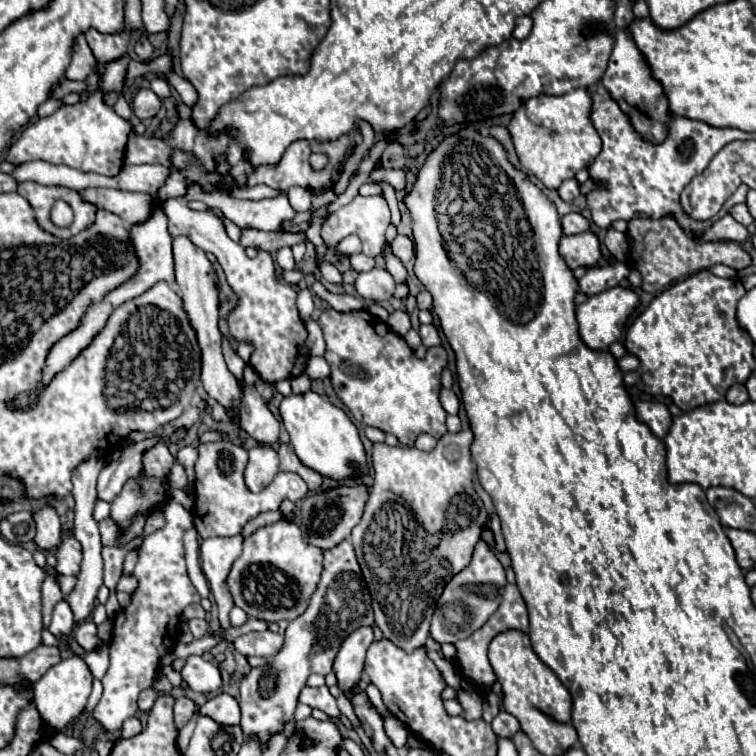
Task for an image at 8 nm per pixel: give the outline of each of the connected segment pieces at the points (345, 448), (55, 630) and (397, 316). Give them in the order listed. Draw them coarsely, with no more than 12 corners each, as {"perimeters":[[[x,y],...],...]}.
{"perimeters":[[[313,391],[279,411],[295,455],[335,481],[369,473],[347,413]],[[67,601],[55,605],[51,631],[59,641],[75,627]],[[395,311],[387,319],[387,327],[405,335],[411,329],[409,315]]]}

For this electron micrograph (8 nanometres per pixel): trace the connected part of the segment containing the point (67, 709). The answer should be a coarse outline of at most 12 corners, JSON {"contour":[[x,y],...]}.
{"contour":[[59,661],[35,683],[35,707],[49,735],[85,709],[87,663]]}

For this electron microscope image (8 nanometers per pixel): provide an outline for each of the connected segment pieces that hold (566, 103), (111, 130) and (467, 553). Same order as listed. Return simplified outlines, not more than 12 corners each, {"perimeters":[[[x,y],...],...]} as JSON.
{"perimeters":[[[591,91],[527,99],[509,123],[523,167],[557,189],[601,151]],[[101,93],[29,123],[7,161],[117,175],[131,123]],[[471,429],[373,445],[351,541],[375,621],[425,645],[487,525]]]}

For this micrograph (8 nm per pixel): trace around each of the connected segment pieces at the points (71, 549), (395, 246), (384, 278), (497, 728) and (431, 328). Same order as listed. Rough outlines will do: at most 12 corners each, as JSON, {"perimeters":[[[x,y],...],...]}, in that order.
{"perimeters":[[[67,537],[55,549],[57,573],[79,575],[81,543]],[[397,235],[391,251],[407,263],[413,257],[413,243],[405,235]],[[385,269],[359,273],[355,289],[363,299],[387,301],[395,281]],[[507,711],[493,719],[493,731],[499,737],[513,737],[519,721]],[[421,325],[419,335],[427,349],[441,343],[435,325]]]}

